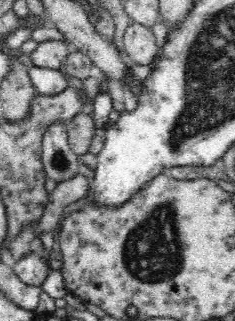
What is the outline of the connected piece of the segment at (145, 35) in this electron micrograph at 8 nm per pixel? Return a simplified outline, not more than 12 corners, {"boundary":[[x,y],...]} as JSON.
{"boundary":[[131,21],[124,34],[129,63],[148,65],[157,50],[152,27]]}

